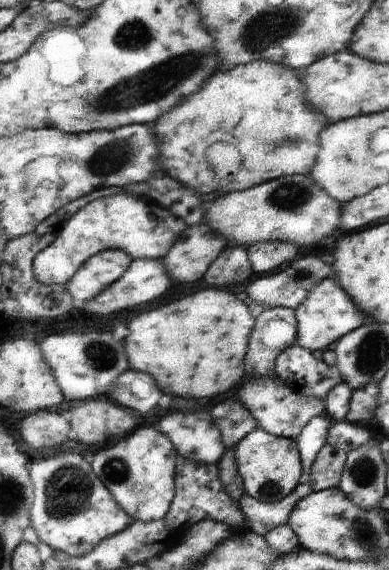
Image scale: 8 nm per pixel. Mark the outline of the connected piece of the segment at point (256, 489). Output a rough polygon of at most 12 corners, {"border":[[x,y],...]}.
{"border":[[261,428],[234,453],[246,493],[281,502],[303,471],[297,440]]}

